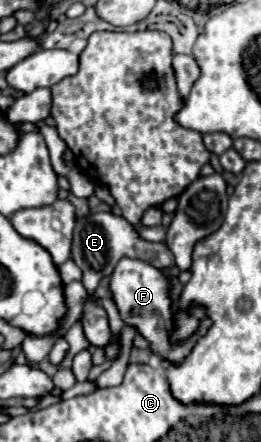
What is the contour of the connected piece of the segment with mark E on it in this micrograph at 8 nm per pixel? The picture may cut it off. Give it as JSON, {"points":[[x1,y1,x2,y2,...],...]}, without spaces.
{"points":[[98,212,94,216,86,216,76,220,76,228,74,228,74,242,72,242,72,260,76,262,76,266,82,270,82,284,86,286,86,290,92,294,98,286,98,282,104,276,110,276,114,266,118,264,118,260,122,256,128,258,138,258,138,260,146,260,156,268,172,268,174,266,174,256,168,250,166,244,154,244,144,240,136,226,128,224,128,220,124,220,124,216,116,216,112,212]]}

